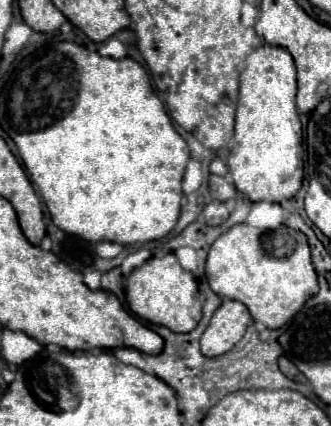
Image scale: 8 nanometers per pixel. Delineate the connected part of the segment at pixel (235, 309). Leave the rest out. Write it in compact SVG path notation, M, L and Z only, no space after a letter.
M224 300L222 306L214 312L208 328L200 338L202 356L216 358L232 350L242 340L248 320L250 316L244 304L234 300Z

